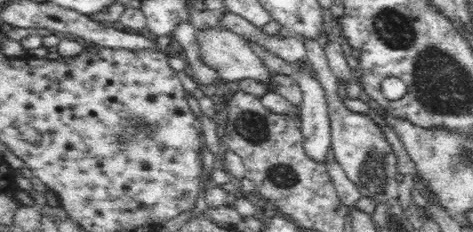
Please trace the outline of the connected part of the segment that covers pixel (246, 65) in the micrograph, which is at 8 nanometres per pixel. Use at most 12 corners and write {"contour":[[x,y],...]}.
{"contour":[[221,25],[196,29],[198,60],[222,84],[274,73],[242,35]]}

